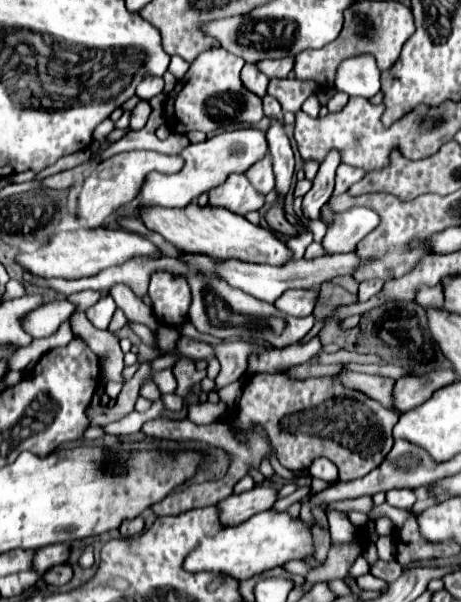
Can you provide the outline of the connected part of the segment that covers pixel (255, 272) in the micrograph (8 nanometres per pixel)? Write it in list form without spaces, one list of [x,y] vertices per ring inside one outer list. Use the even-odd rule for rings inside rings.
[[[357,253],[327,255],[327,257],[317,257],[317,259],[299,259],[299,261],[291,261],[289,265],[283,265],[283,267],[245,265],[245,261],[243,263],[241,261],[225,261],[225,265],[217,265],[201,255],[183,255],[183,261],[191,269],[197,269],[199,273],[215,273],[221,279],[229,281],[229,285],[245,291],[247,295],[251,295],[255,299],[267,301],[267,303],[273,303],[287,289],[313,289],[313,287],[319,287],[327,279],[333,279],[339,275],[353,275],[363,265],[363,259]]]

